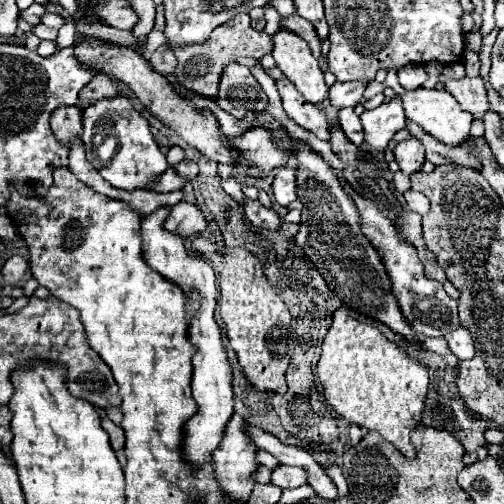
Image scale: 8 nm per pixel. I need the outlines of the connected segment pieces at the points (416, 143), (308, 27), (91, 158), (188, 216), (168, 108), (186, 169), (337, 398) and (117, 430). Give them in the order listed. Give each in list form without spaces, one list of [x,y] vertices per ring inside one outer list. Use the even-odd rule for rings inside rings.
[[[410,138],[410,140],[404,140],[400,142],[396,148],[394,148],[394,160],[398,162],[400,170],[404,174],[414,174],[414,172],[420,172],[422,164],[424,164],[424,146],[418,138]]]
[[[292,14],[292,16],[286,16],[286,18],[280,18],[280,28],[282,28],[282,30],[290,30],[290,32],[298,34],[300,38],[304,38],[304,40],[308,42],[310,50],[314,52],[316,60],[320,62],[322,70],[328,68],[328,66],[326,66],[326,60],[324,60],[324,56],[322,56],[322,52],[320,52],[320,40],[316,40],[316,32],[312,32],[312,24],[308,24],[308,20]]]
[[[126,96],[98,100],[82,112],[82,142],[86,146],[88,162],[108,180],[114,188],[122,190],[150,190],[152,182],[168,168],[166,156],[160,152],[148,122],[132,108]]]
[[[180,202],[176,206],[170,208],[170,214],[164,222],[164,230],[172,232],[172,234],[178,234],[182,238],[190,238],[202,230],[206,230],[208,222],[206,218],[202,216],[202,212],[198,210],[196,204],[186,204],[186,202]]]
[[[80,36],[84,42],[80,46],[76,46],[76,56],[88,64],[88,66],[96,66],[102,74],[106,76],[114,76],[122,82],[126,82],[130,86],[130,90],[136,94],[136,98],[168,128],[172,128],[174,132],[178,132],[178,136],[198,148],[202,154],[206,154],[208,158],[222,162],[222,164],[232,164],[234,168],[238,168],[236,160],[234,160],[234,152],[230,150],[230,140],[226,140],[226,136],[220,136],[220,132],[216,132],[216,120],[212,120],[212,116],[196,116],[196,112],[192,112],[192,108],[188,108],[188,104],[184,104],[184,100],[180,100],[180,96],[174,94],[170,82],[158,74],[144,58],[138,50],[128,48],[128,46],[114,46],[114,44],[106,44],[100,42],[96,38],[84,38]]]
[[[182,160],[180,164],[174,166],[174,170],[176,170],[178,176],[186,178],[188,182],[194,182],[196,180],[196,174],[198,174],[198,166],[194,162],[190,162],[190,160]]]
[[[342,306],[332,316],[332,326],[322,342],[322,356],[316,366],[318,382],[324,388],[326,402],[350,424],[376,430],[386,442],[394,444],[406,458],[416,458],[416,450],[410,444],[410,430],[420,424],[420,416],[424,410],[424,398],[428,392],[428,368],[408,358],[404,350],[388,342],[372,324],[358,322],[350,318],[348,310]]]
[[[102,418],[102,426],[104,426],[104,430],[106,430],[108,436],[110,436],[112,448],[114,448],[114,450],[122,450],[122,446],[124,446],[124,432],[122,432],[122,428],[116,426],[110,418]]]

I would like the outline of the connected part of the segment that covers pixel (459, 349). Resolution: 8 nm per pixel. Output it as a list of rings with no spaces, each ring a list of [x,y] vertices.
[[[462,326],[456,328],[456,332],[450,332],[446,336],[446,342],[448,342],[448,348],[460,358],[460,360],[468,360],[474,356],[474,342],[470,338],[470,332],[464,330]]]

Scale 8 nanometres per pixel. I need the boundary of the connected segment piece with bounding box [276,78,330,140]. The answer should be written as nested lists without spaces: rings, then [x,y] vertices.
[[[286,78],[276,80],[276,88],[278,88],[282,108],[288,114],[288,118],[292,118],[304,130],[316,134],[320,140],[330,140],[326,114],[316,104],[312,106],[310,102],[306,102],[304,96],[296,90],[296,86],[288,82]]]

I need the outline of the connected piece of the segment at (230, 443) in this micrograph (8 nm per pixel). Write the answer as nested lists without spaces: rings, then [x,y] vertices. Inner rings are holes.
[[[238,412],[232,414],[232,418],[228,420],[226,424],[226,430],[224,430],[224,436],[222,436],[222,442],[218,444],[216,452],[212,454],[214,456],[214,468],[216,468],[216,480],[220,484],[220,488],[232,496],[232,498],[238,498],[238,500],[248,500],[252,488],[254,488],[254,472],[258,470],[258,462],[256,462],[256,452],[258,448],[252,444],[252,440],[248,438],[248,426],[246,426],[246,418]]]

